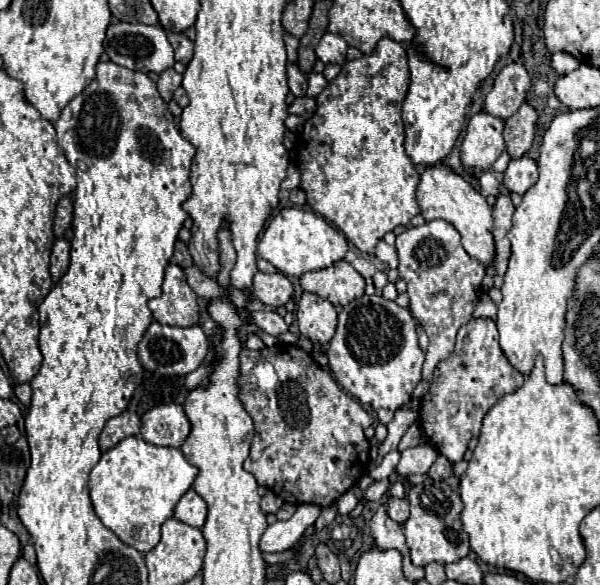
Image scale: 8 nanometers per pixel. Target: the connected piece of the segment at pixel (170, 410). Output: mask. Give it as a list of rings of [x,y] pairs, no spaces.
[[[160,404],[142,416],[140,434],[148,444],[180,448],[190,434],[190,422],[180,404]]]

